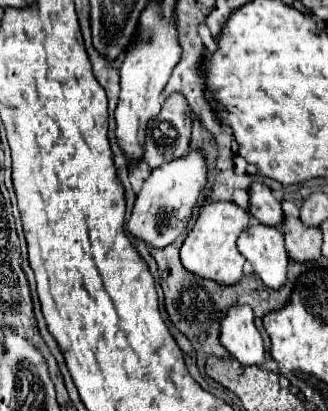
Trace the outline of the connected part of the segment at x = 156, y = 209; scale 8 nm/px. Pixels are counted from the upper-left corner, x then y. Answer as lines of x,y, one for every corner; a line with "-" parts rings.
192,150
190,154
152,170
152,174
146,178
142,190
136,196
136,204
128,220
130,236
146,242
152,248
164,248
172,244
182,232
186,232
204,184
206,184
206,160
200,150

